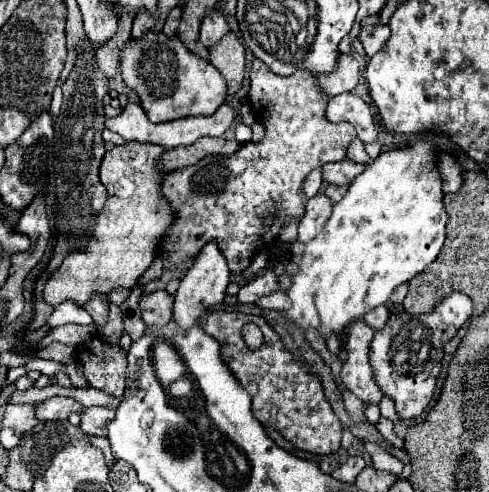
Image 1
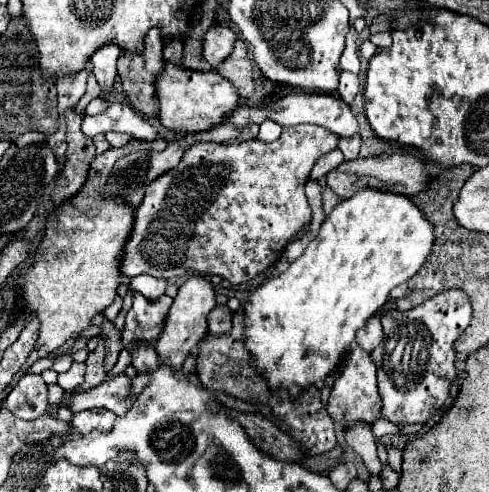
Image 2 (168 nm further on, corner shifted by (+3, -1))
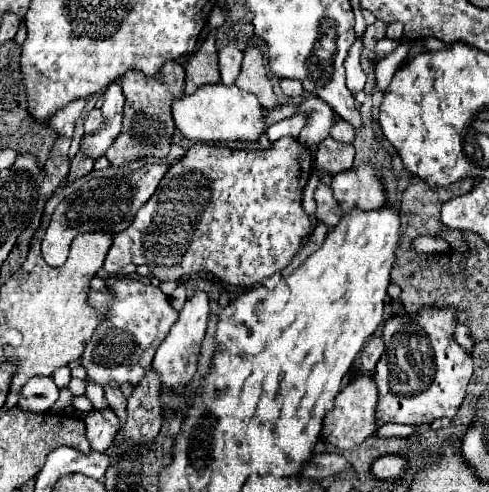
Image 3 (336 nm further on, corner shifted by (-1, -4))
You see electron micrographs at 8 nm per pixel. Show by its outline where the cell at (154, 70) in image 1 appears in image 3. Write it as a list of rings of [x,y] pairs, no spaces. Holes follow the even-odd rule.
[[[223,83],[203,85],[195,93],[173,101],[175,127],[191,141],[257,141],[265,131],[263,113],[265,109],[255,95]]]

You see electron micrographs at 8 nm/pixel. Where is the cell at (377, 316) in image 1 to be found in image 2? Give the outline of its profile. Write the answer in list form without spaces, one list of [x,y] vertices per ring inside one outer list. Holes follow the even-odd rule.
[[[373,316],[373,318],[357,332],[357,338],[355,338],[355,342],[357,342],[365,352],[371,352],[381,340],[383,340],[383,328],[381,328],[381,322],[379,322],[377,316]]]

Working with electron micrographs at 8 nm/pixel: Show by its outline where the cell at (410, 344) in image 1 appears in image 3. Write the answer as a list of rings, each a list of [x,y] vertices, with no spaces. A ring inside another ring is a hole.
[[[425,307],[411,315],[391,317],[383,325],[385,353],[375,367],[375,381],[379,387],[379,425],[421,425],[433,423],[441,417],[455,417],[473,375],[471,355],[457,345],[453,337],[457,323],[455,307]]]

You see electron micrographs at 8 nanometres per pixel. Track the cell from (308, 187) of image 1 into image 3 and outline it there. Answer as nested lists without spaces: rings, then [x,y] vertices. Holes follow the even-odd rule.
[[[329,137],[329,139],[323,139],[317,147],[315,169],[329,175],[337,175],[341,171],[351,169],[353,157],[355,157],[353,147],[343,147],[343,143],[337,143],[335,139]]]

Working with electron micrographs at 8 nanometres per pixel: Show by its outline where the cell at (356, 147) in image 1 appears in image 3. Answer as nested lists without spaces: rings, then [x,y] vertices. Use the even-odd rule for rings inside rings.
[[[339,119],[335,125],[333,125],[333,131],[331,131],[331,137],[343,145],[353,145],[355,141],[355,127],[343,119]]]

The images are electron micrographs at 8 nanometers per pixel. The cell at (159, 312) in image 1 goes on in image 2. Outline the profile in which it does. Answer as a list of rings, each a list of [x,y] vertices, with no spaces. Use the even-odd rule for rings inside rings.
[[[133,292],[133,306],[125,316],[121,330],[121,344],[129,346],[137,340],[155,340],[161,334],[163,320],[171,308],[173,298],[163,294],[157,300],[147,300],[143,294]]]

